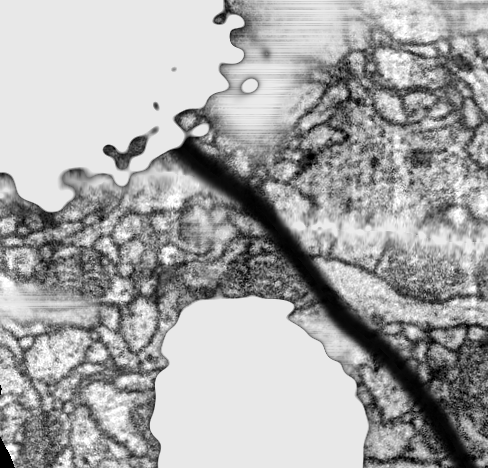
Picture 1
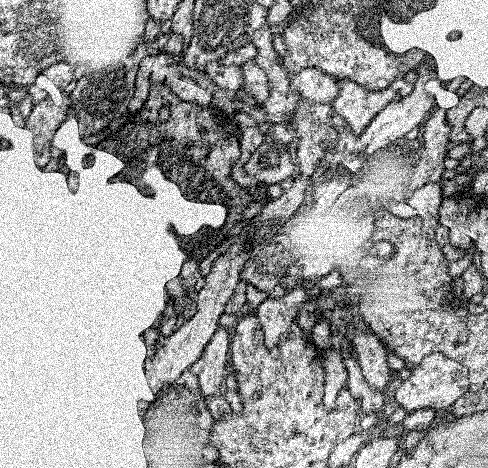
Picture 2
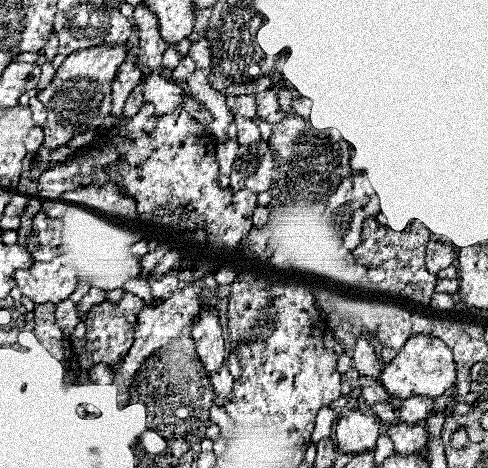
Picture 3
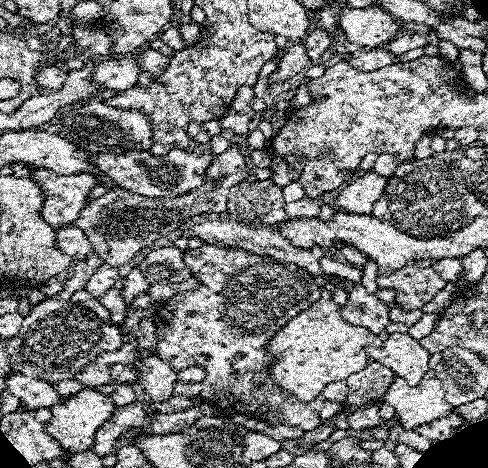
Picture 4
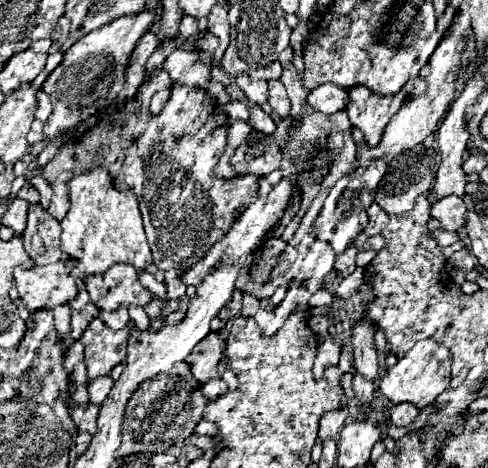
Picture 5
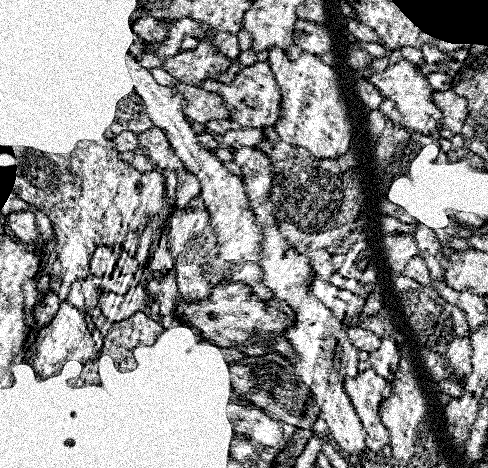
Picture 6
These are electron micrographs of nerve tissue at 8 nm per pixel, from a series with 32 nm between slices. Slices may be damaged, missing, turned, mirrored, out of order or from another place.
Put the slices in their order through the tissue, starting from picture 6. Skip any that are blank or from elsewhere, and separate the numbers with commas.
6, 1, 2, 5, 4, 3

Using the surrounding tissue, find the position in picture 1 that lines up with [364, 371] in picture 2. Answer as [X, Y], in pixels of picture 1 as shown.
[313, 106]

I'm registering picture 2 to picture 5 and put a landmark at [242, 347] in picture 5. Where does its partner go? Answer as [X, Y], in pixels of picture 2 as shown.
[246, 358]

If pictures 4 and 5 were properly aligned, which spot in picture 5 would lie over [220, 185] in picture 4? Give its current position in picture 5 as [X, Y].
[306, 244]

